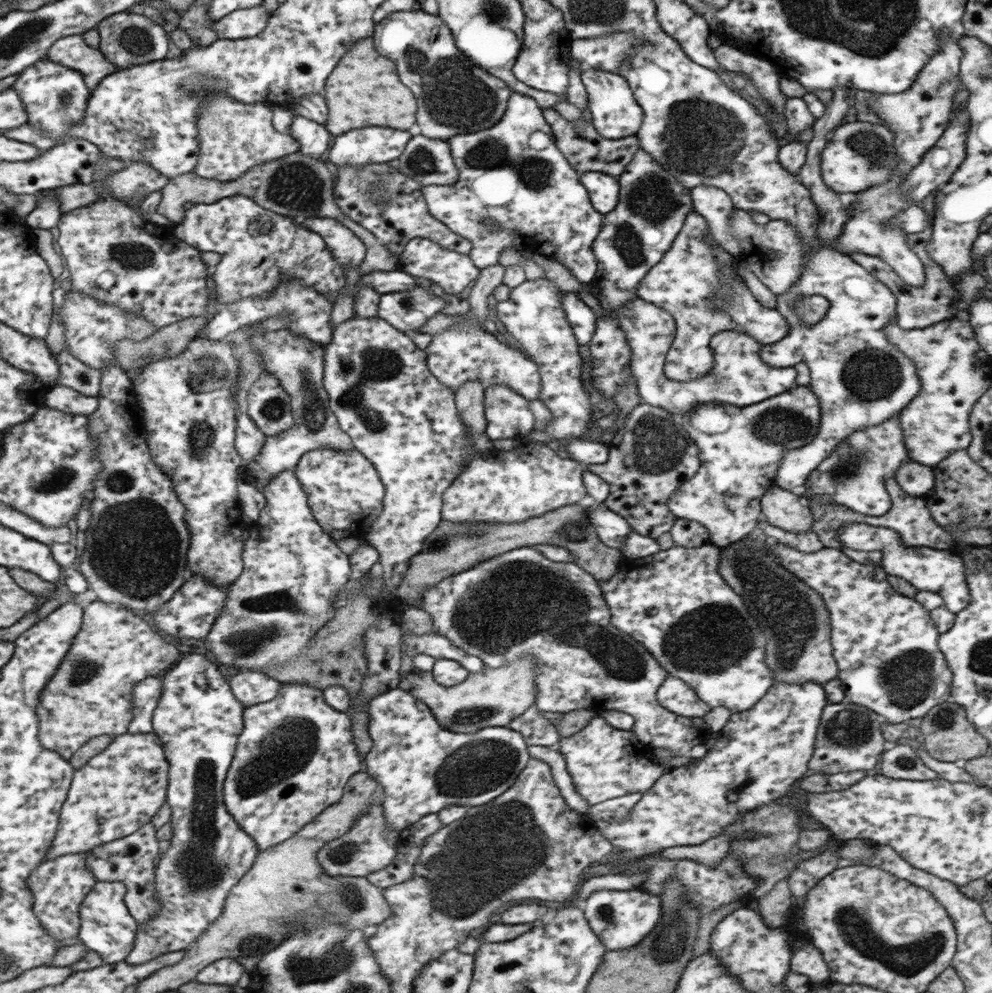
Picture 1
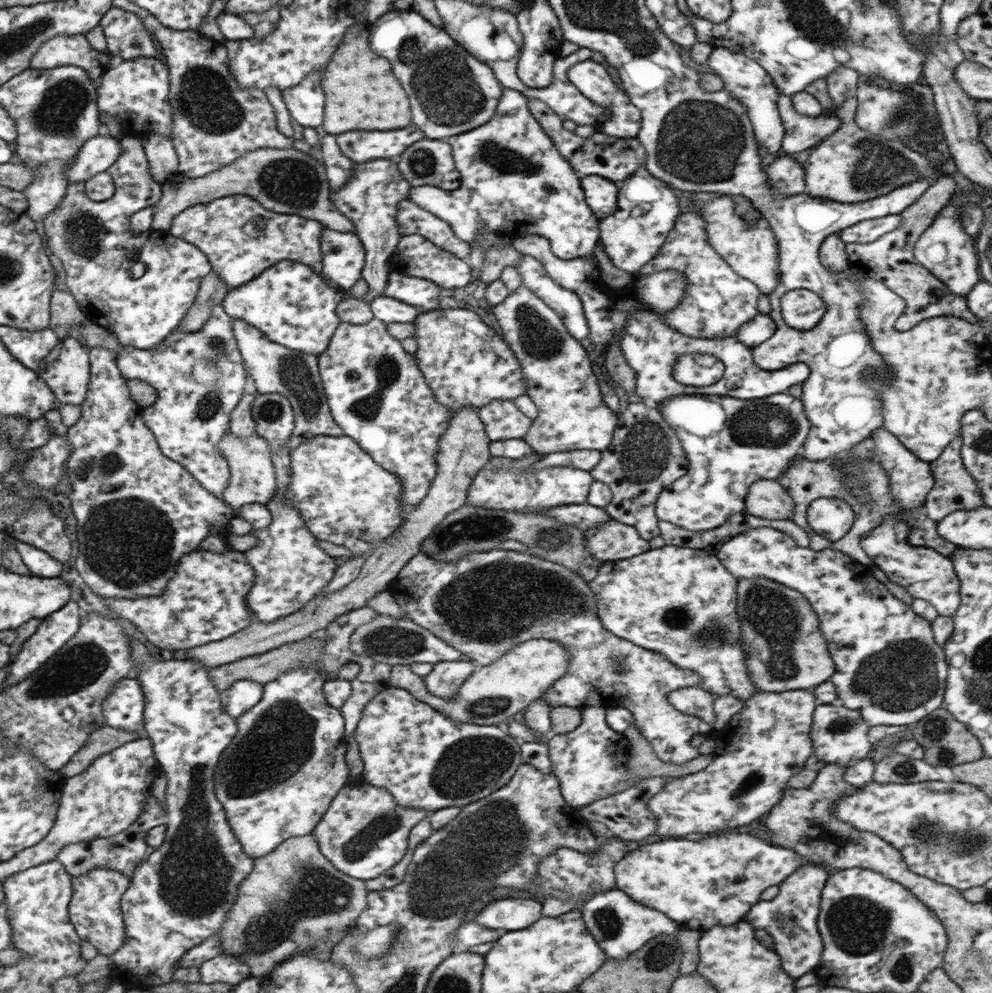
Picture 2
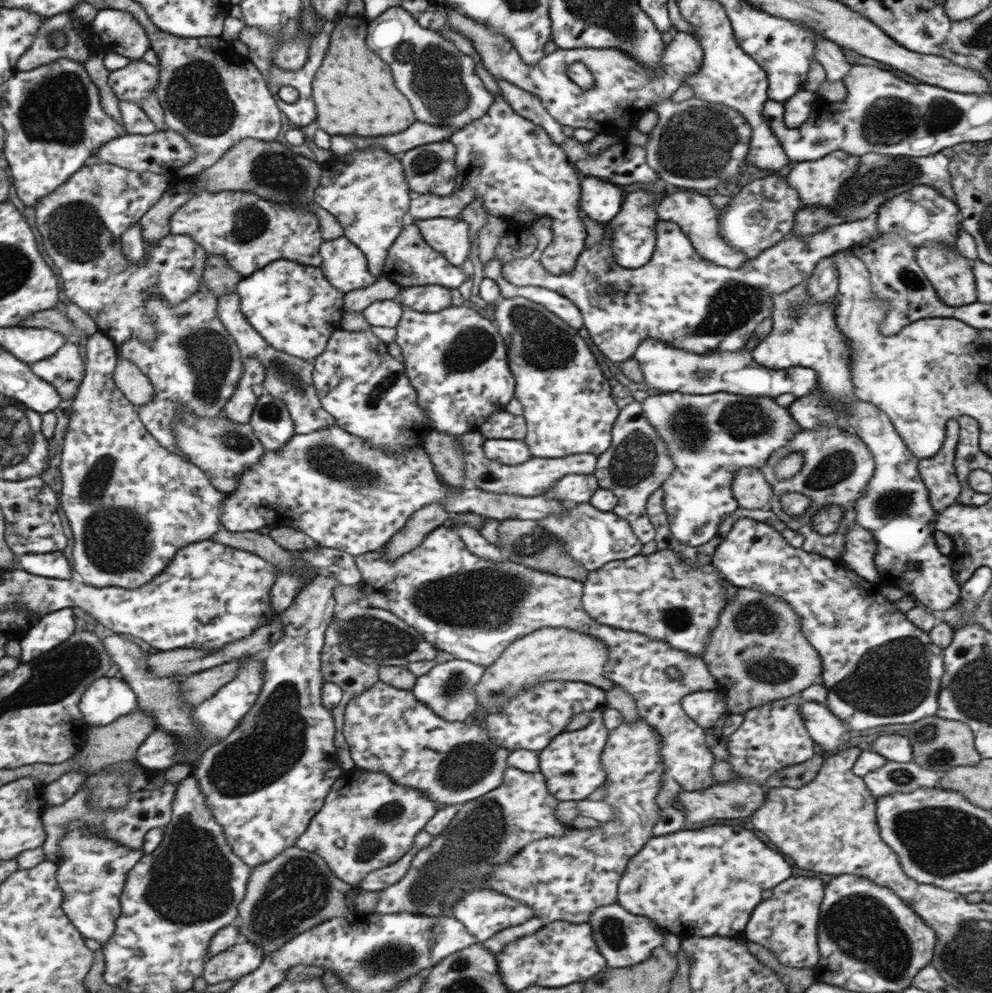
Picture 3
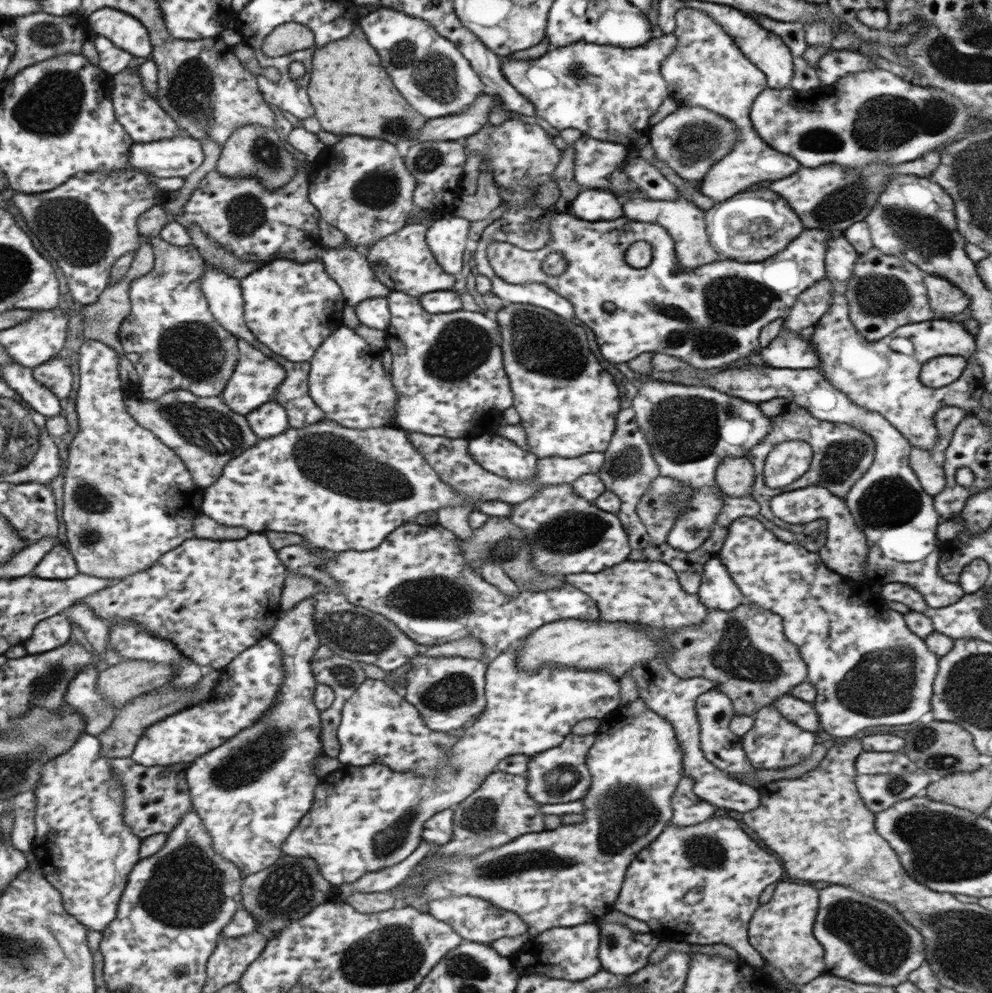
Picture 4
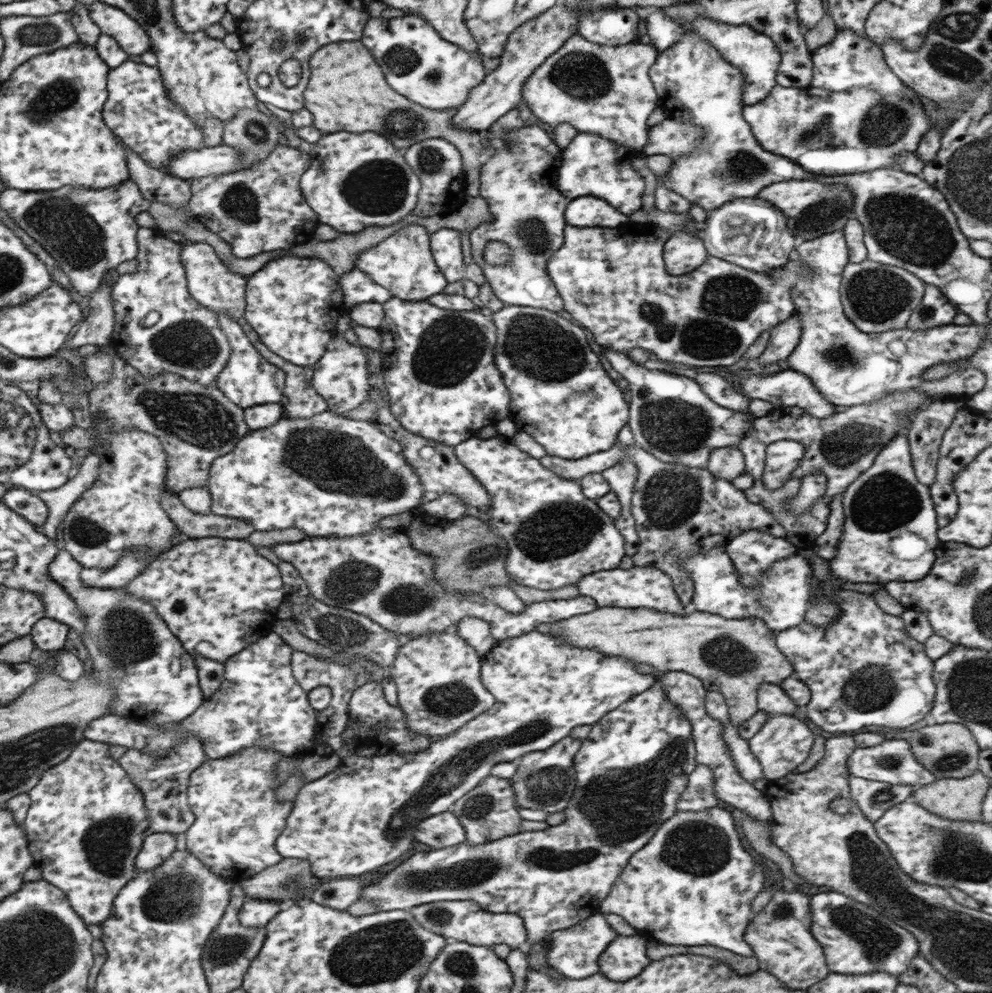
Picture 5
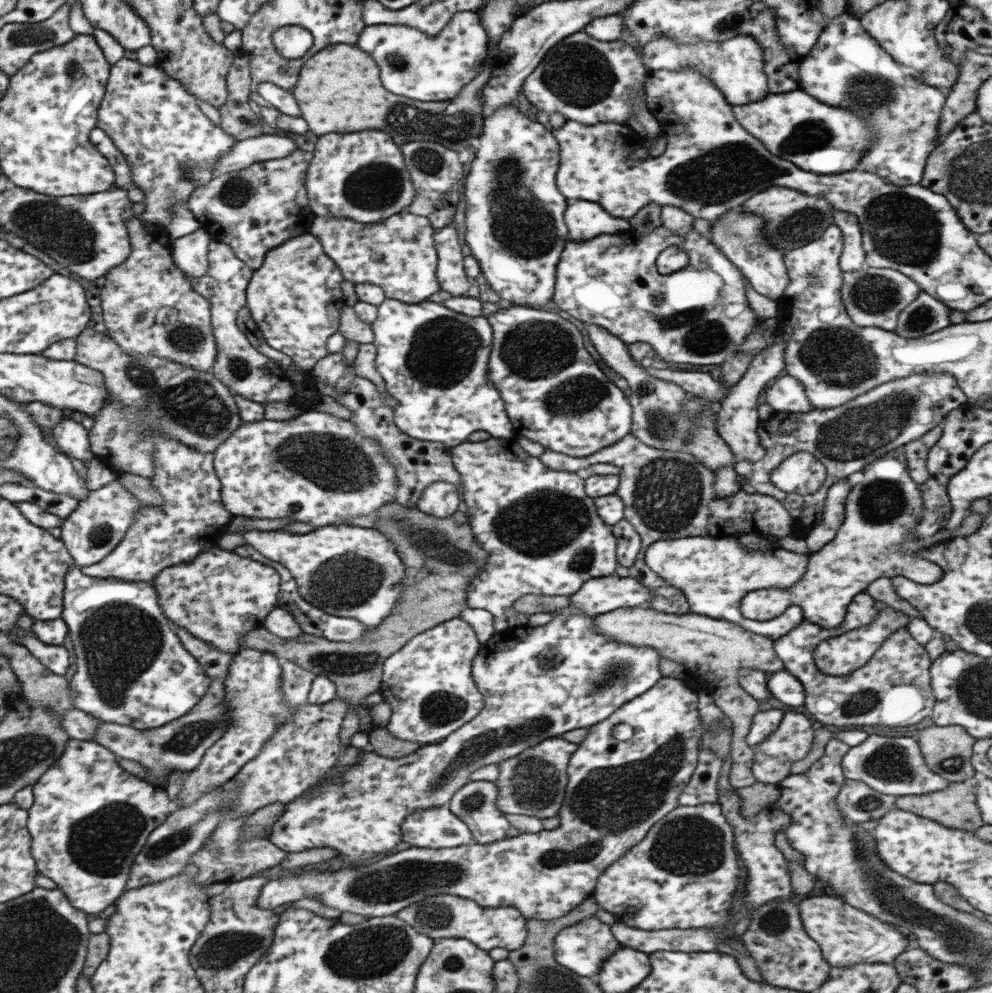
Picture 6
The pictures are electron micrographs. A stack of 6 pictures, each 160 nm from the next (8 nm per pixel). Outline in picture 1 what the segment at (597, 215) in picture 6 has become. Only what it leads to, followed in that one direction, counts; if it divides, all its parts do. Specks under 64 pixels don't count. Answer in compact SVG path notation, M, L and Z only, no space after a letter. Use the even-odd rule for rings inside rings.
M584 172L579 177L582 187L587 191L590 205L599 214L611 212L619 198L617 177L601 172Z

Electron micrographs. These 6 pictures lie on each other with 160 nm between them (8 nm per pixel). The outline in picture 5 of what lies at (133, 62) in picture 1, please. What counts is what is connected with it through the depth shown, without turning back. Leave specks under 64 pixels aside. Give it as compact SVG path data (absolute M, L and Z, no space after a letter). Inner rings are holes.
M101 3L91 4L87 10L89 19L98 27L100 35L113 38L126 53L139 55L149 50L151 38L142 26L123 10Z

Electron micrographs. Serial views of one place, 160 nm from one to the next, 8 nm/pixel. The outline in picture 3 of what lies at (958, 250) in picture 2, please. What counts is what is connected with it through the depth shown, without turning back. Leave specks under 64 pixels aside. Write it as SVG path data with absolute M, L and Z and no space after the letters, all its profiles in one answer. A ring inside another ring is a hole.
M926 240L915 247L914 259L943 304L960 307L976 301L974 276L970 267L971 261L961 256L955 245L949 247L934 242L934 240Z

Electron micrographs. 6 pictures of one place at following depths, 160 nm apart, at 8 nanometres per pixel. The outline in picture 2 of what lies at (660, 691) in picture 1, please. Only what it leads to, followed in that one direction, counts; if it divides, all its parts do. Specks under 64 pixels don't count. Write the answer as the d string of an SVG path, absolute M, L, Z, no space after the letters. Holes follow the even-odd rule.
M686 686L666 694L667 702L683 714L694 716L711 725L715 715L712 709L714 697L699 686Z

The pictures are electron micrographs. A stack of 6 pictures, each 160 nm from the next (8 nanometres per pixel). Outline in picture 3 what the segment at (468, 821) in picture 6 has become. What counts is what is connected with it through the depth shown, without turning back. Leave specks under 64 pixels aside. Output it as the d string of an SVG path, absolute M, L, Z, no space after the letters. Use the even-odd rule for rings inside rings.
M507 767L501 782L492 791L460 805L441 834L415 854L408 871L395 884L380 891L371 914L410 912L428 917L444 916L441 900L443 894L451 890L451 882L469 882L471 878L479 880L479 876L488 876L493 866L511 859L528 842L560 837L573 829L553 817L558 800L549 794L545 779L539 772ZM437 880L441 880L441 884Z

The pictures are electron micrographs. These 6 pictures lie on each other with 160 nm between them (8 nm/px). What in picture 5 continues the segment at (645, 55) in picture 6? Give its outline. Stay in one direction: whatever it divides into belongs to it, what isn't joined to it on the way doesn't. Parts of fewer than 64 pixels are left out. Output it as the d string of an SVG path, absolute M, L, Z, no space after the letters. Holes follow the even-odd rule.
M661 7L649 10L645 27L650 44L658 53L677 43L681 39L682 32L685 32L682 23L673 21L661 13ZM695 17L686 26L703 41L709 41L709 45L720 53L720 57L741 71L743 75L741 102L751 105L763 100L769 91L776 85L777 66L779 66L780 52L767 36L754 32L746 25L733 26L729 24L711 21L705 17Z

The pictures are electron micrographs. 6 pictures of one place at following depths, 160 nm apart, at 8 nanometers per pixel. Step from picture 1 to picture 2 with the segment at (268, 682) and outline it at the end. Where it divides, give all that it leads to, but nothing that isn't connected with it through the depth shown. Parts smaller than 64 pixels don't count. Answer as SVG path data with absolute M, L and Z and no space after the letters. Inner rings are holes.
M251 680L235 681L226 692L221 692L220 701L225 712L236 719L259 702L262 685Z

